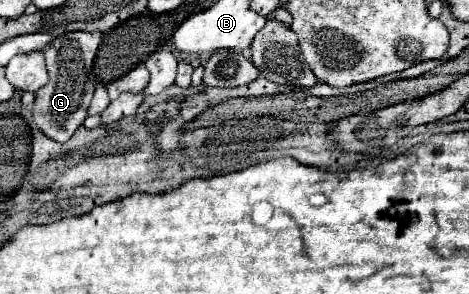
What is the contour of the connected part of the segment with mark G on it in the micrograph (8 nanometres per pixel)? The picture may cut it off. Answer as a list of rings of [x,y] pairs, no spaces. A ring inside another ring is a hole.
[[[72,31],[56,37],[50,45],[44,47],[50,81],[36,93],[36,103],[32,113],[42,133],[54,141],[60,141],[60,143],[68,141],[88,115],[86,111],[92,101],[92,93],[96,85],[92,77],[92,61],[96,57],[100,41],[102,41],[100,31],[92,31],[92,33]]]

